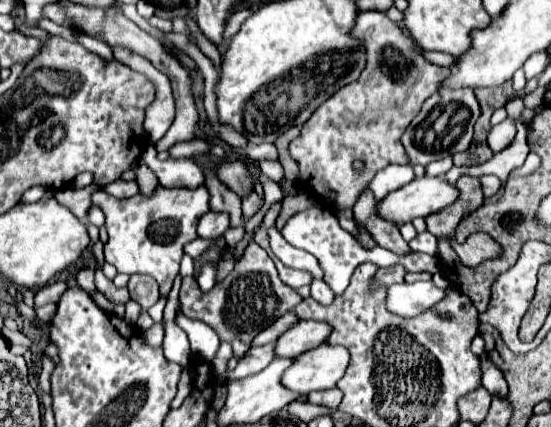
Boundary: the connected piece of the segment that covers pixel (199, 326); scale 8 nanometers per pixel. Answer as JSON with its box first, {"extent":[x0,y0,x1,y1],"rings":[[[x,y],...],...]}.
{"extent":[177,313,219,363],"rings":[[[177,313],[177,325],[187,333],[193,355],[211,363],[215,359],[217,349],[219,349],[217,333],[209,325],[205,325],[203,321],[185,319],[183,313]]]}

